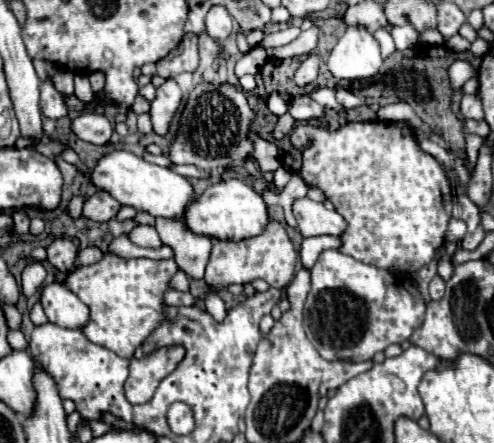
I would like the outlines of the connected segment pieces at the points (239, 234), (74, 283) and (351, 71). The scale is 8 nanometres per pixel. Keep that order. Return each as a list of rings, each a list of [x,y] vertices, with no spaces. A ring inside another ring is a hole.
[[[230,178],[210,184],[204,190],[204,194],[196,196],[196,200],[192,200],[192,204],[188,204],[188,208],[184,210],[182,222],[194,234],[202,234],[216,240],[244,240],[258,236],[264,230],[268,222],[268,212],[266,212],[266,204],[262,202],[262,198],[256,194],[252,186],[244,184],[242,180]]]
[[[104,254],[96,264],[76,268],[68,274],[66,284],[90,308],[90,320],[82,326],[82,334],[122,358],[132,358],[134,350],[162,322],[162,296],[176,270],[174,260],[120,258],[112,254]]]
[[[360,24],[348,26],[328,58],[328,70],[334,78],[364,80],[378,74],[382,64],[380,44]]]

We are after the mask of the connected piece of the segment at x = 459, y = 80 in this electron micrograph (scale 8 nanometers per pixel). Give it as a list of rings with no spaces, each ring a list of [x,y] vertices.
[[[452,64],[448,68],[448,80],[452,84],[452,90],[460,90],[464,86],[466,80],[470,80],[474,76],[472,66],[470,64]]]

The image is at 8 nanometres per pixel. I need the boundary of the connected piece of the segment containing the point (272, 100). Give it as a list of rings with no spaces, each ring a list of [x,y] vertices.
[[[268,92],[268,94],[266,94],[266,104],[268,104],[268,108],[270,108],[276,116],[282,116],[282,114],[288,112],[288,108],[290,108],[290,104],[288,104],[288,100],[284,98],[282,92]]]

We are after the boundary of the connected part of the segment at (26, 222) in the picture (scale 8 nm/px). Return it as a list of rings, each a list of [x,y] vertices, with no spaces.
[[[16,210],[16,212],[12,212],[12,218],[14,218],[14,232],[16,232],[18,236],[26,234],[28,228],[30,228],[30,218],[28,218],[28,214],[26,214],[24,210]]]

